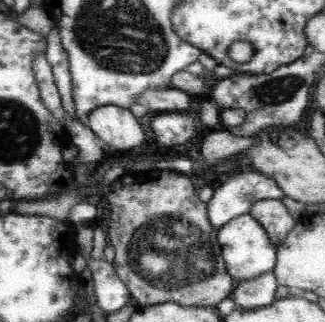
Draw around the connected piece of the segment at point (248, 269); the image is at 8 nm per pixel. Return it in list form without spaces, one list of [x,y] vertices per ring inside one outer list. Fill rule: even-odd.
[[[248,213],[229,219],[216,231],[217,242],[221,246],[226,272],[236,282],[253,279],[265,271],[271,271],[275,263],[276,247],[265,234],[265,230]]]

